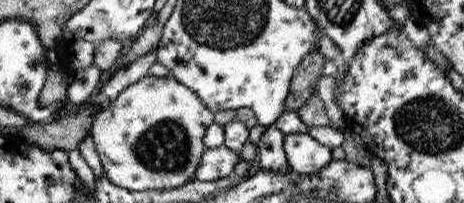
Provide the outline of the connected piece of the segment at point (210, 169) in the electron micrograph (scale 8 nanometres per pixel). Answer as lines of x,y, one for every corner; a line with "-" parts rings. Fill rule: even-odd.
222,146
205,148
200,157
200,163
194,171
193,179
203,182
212,182
229,177
232,168
240,157
236,152

